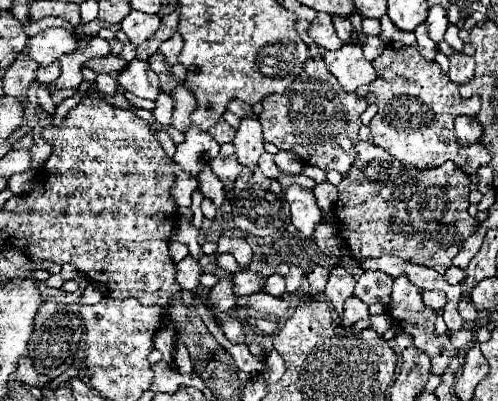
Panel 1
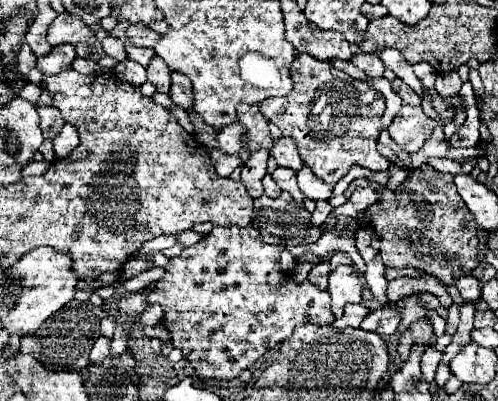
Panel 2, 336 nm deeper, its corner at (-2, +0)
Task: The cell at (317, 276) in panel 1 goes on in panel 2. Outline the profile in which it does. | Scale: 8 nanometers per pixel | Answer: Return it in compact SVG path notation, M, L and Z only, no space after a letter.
M321 261L321 263L313 265L313 269L307 275L307 279L313 285L317 285L319 289L327 289L327 277L329 277L329 261Z

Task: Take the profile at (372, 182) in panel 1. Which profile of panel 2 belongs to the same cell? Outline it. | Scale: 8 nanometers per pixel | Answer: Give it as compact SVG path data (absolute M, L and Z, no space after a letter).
M421 165L399 185L397 191L387 187L375 189L379 201L363 211L375 235L381 239L381 257L385 267L417 267L439 277L445 285L471 273L479 265L479 235L477 225L463 199L457 193L451 173L435 171Z

